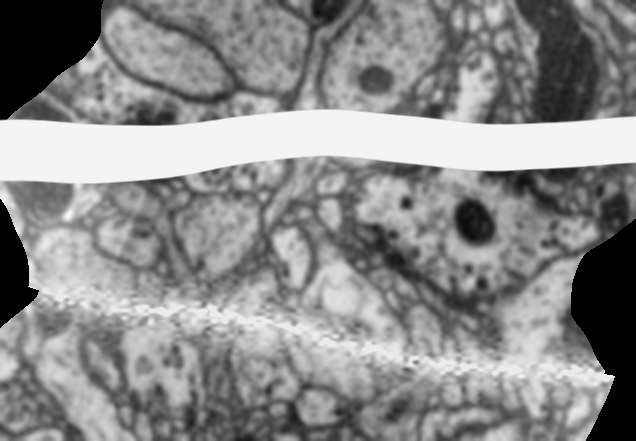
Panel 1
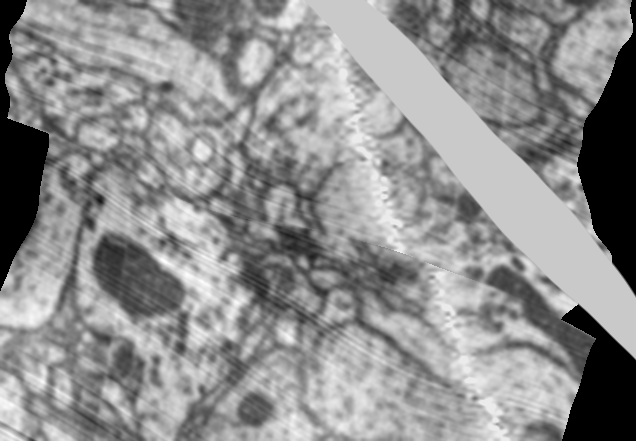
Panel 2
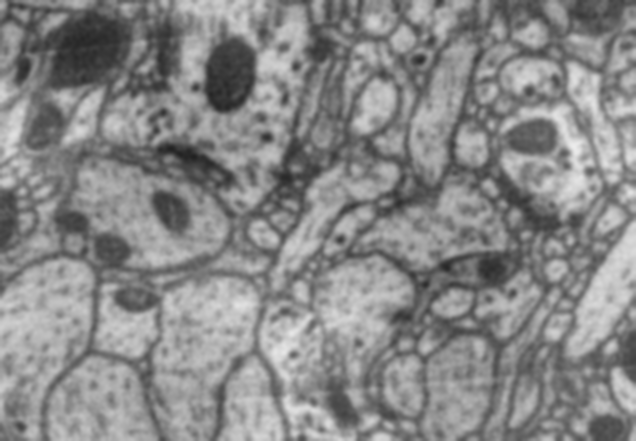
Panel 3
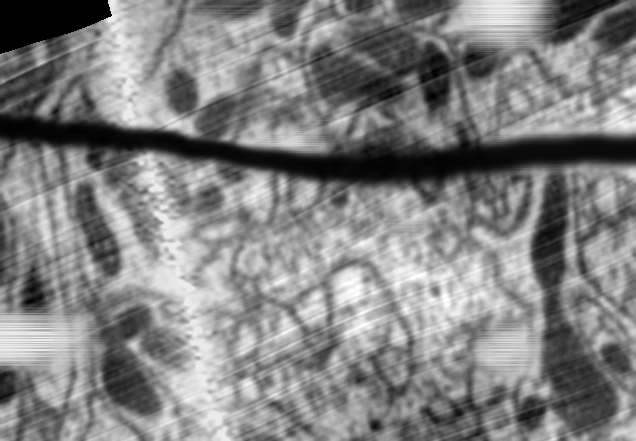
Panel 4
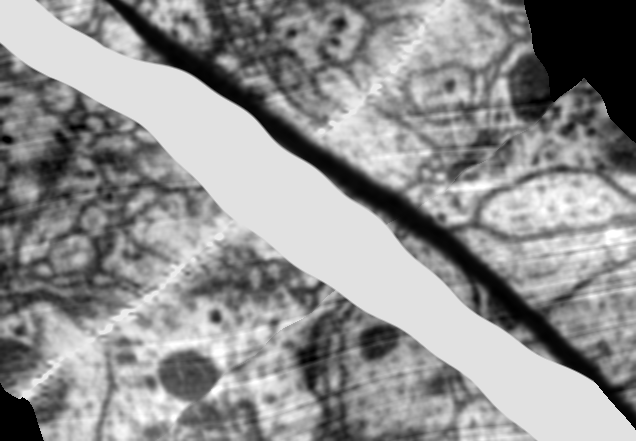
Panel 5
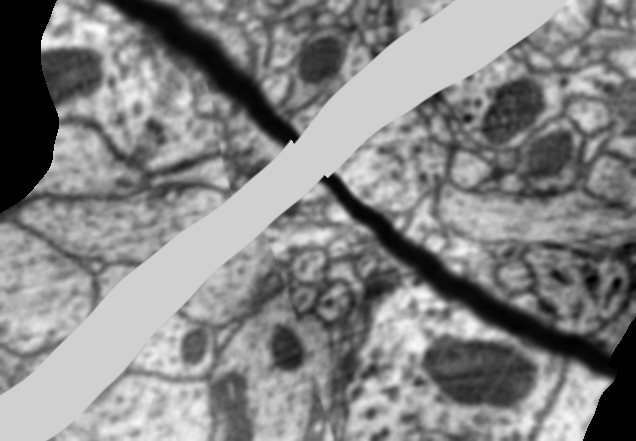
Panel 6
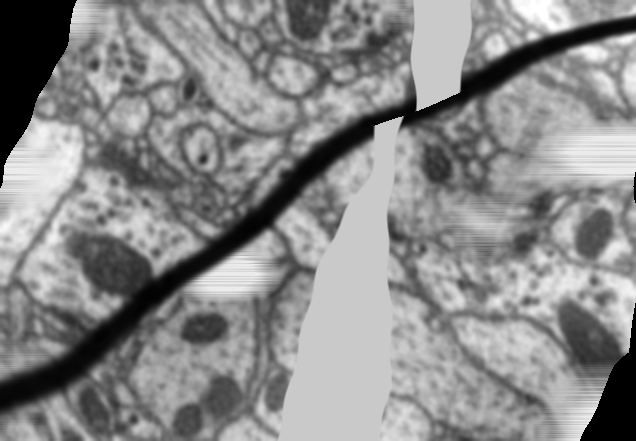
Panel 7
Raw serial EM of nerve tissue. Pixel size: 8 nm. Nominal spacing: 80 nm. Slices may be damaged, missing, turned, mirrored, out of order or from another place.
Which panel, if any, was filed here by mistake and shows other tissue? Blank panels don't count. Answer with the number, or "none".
4

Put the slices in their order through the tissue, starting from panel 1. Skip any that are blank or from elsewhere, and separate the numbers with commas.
1, 5, 3, 7, 6, 2

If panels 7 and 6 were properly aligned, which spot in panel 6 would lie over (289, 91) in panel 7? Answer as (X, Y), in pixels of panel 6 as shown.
(454, 180)

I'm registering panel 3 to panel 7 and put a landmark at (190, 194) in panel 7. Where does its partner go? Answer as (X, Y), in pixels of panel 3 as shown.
(331, 112)

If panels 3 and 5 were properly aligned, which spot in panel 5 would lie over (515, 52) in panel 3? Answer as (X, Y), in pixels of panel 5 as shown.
(74, 108)

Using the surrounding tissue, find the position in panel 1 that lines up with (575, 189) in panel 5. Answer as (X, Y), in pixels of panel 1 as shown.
(124, 41)

